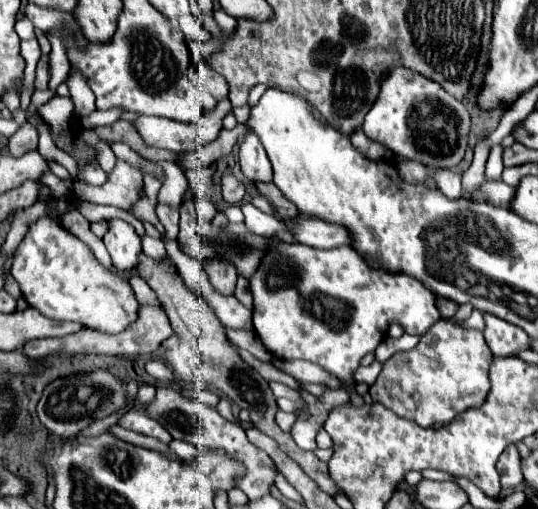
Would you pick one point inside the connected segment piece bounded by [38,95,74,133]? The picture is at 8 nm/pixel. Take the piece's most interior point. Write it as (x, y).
(58, 110)

